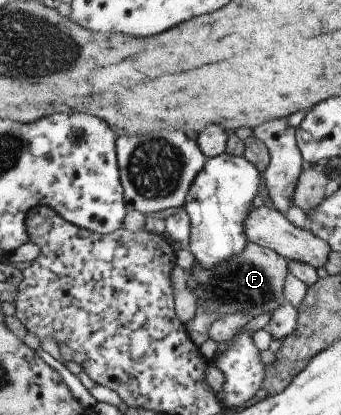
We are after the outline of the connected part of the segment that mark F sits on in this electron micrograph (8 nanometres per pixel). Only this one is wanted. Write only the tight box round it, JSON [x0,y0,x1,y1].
[187,243,288,345]

